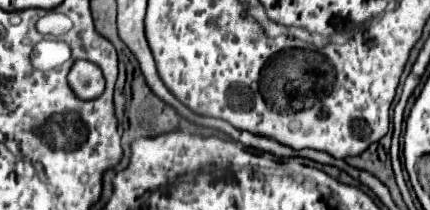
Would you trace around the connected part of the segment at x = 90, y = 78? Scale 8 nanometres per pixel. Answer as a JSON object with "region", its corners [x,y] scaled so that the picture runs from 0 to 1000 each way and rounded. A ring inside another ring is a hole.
{"region":[[[177,290],[158,348],[158,405],[186,471],[223,471],[242,424],[242,357],[209,290]]]}

